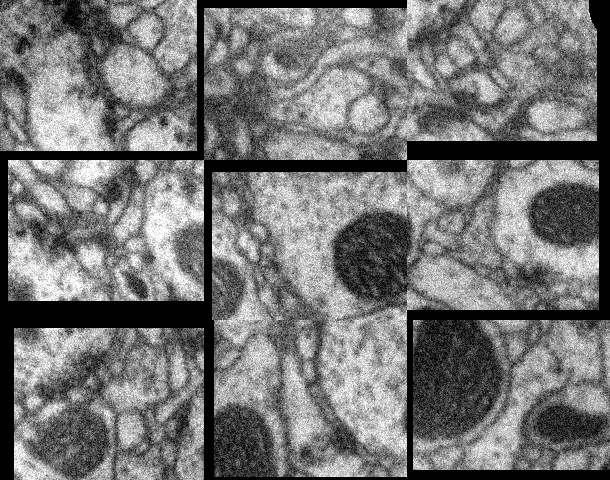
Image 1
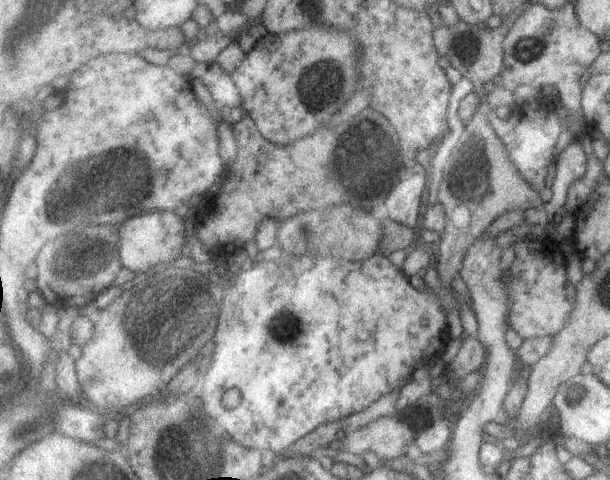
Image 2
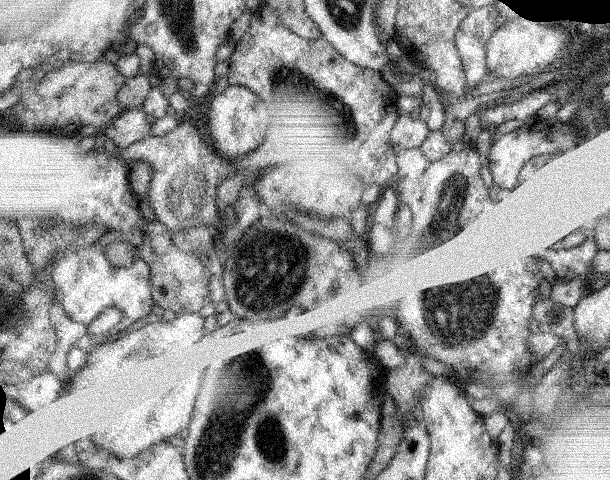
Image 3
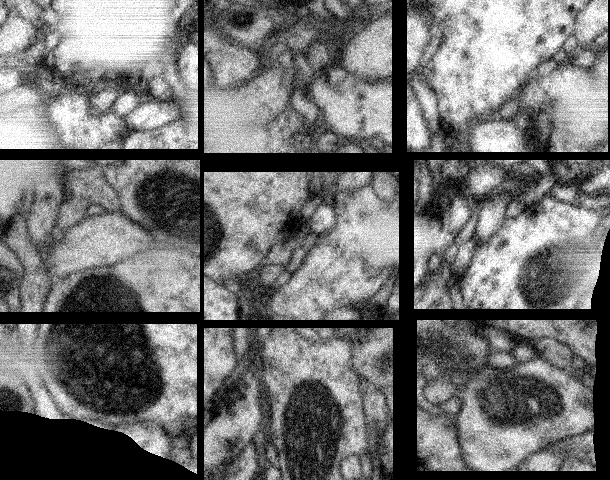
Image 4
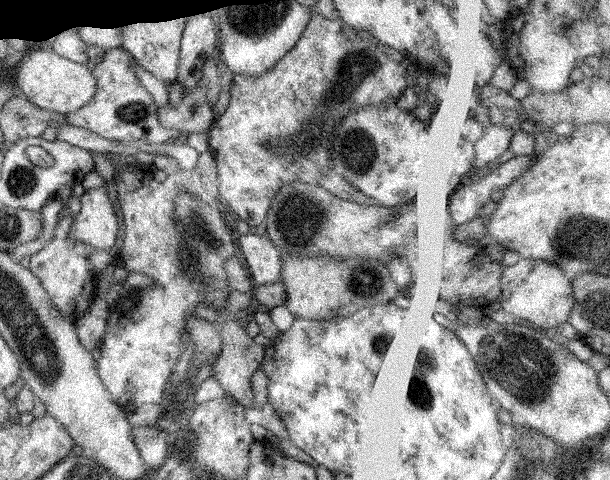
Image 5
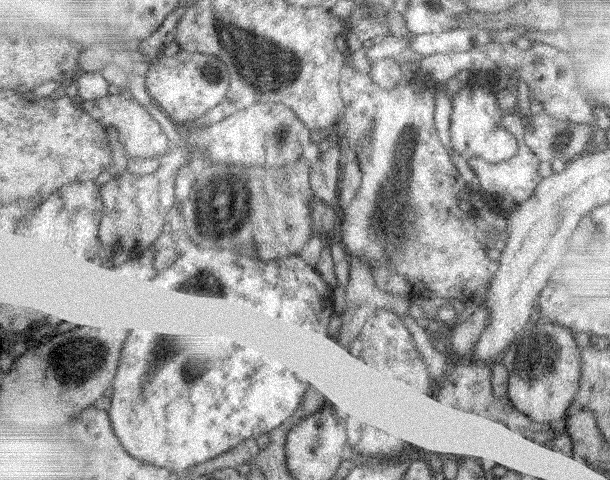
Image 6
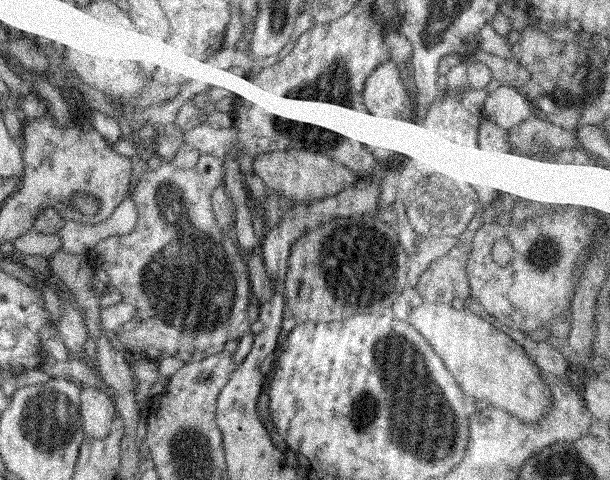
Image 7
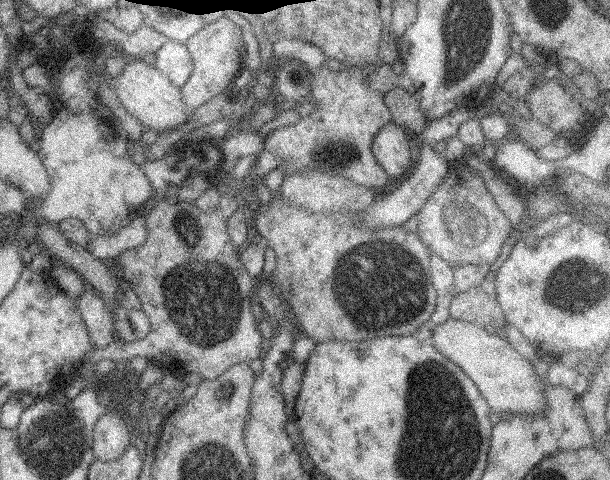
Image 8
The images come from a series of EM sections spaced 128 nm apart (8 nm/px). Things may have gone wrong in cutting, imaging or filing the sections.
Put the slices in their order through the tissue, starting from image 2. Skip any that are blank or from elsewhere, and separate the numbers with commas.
2, 5, 6, 3, 7, 8, 1, 4

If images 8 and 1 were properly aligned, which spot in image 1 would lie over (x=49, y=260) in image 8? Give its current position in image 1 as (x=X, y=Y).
(x=49, y=229)

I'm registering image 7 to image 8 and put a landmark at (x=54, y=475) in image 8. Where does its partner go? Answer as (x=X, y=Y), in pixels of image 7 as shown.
(x=48, y=452)

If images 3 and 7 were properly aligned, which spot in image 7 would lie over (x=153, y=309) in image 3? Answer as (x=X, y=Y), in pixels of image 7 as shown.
(x=465, y=298)

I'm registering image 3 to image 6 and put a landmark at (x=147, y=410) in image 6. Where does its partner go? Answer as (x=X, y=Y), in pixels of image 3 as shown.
(x=228, y=461)

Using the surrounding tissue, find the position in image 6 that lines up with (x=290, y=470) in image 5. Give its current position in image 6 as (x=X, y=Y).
(x=312, y=436)

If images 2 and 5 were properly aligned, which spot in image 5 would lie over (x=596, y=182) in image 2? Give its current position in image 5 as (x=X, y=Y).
(x=66, y=243)

